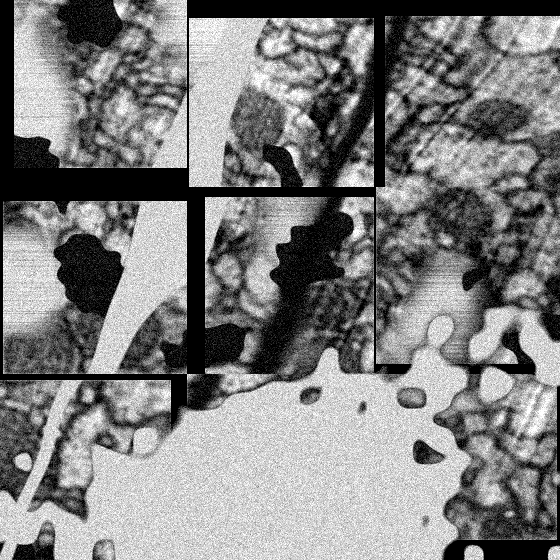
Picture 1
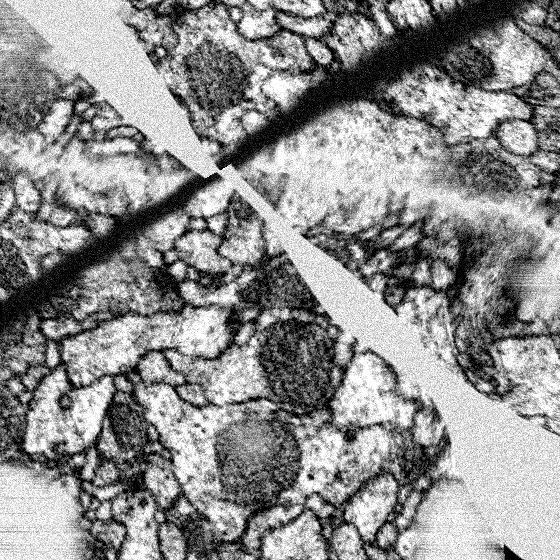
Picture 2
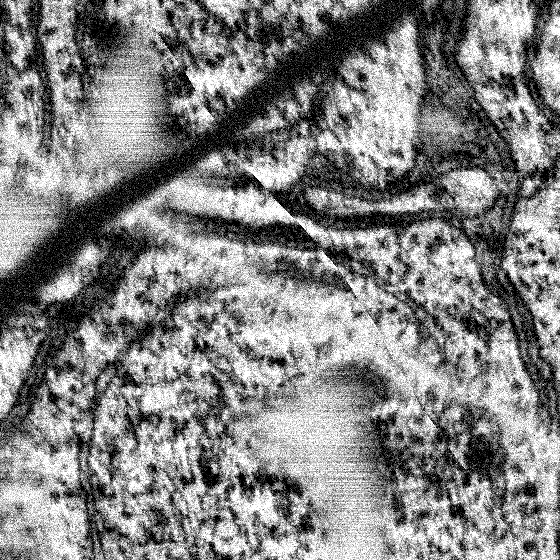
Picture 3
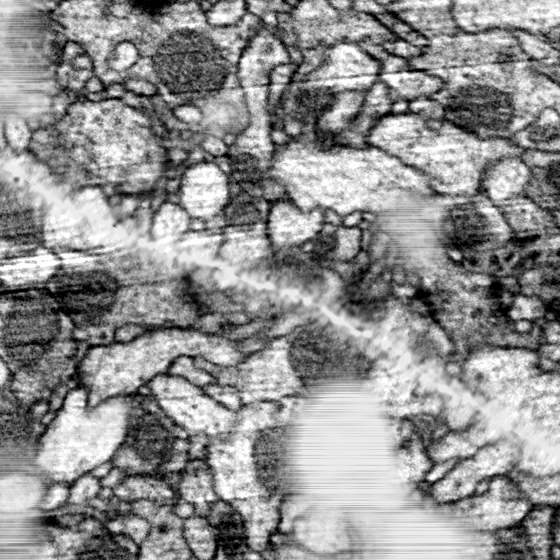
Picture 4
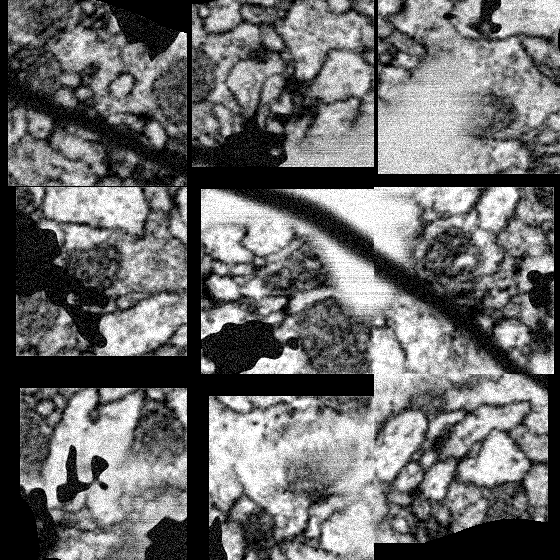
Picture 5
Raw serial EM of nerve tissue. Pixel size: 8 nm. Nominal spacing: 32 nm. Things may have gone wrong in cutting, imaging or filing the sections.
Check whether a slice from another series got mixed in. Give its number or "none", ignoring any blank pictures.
3

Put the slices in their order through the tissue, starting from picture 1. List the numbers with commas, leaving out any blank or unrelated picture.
1, 2, 5, 4

